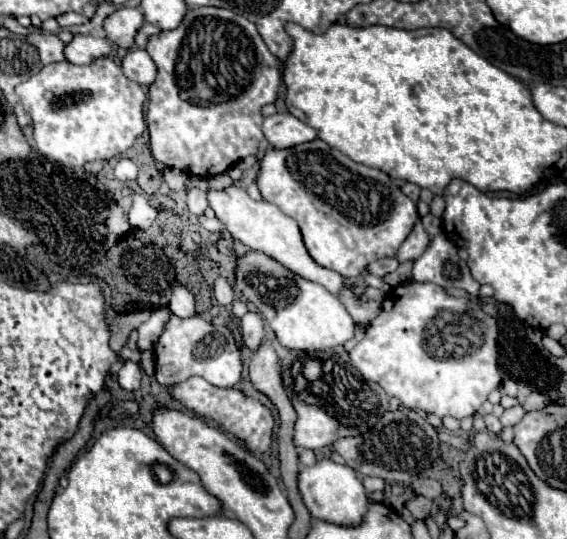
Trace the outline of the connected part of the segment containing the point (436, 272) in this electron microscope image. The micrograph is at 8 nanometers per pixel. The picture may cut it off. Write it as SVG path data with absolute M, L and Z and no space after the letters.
M443 233L433 237L427 251L415 261L413 281L463 289L471 299L481 297L481 283L471 277L467 263L457 255L457 247Z

